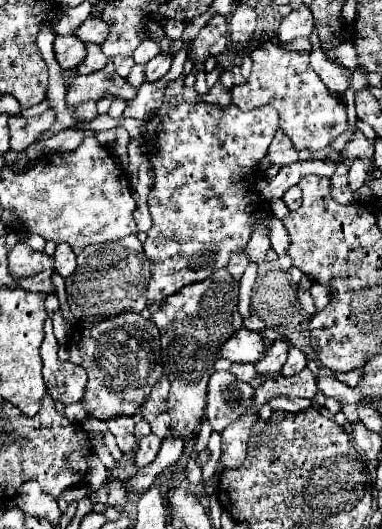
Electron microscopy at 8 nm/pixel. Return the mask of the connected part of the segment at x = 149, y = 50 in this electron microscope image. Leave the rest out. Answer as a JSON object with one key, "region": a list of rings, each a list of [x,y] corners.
{"region":[[[145,40],[145,42],[135,50],[133,60],[135,60],[135,64],[147,64],[147,62],[149,62],[151,58],[155,58],[159,52],[161,52],[161,46],[159,46],[157,42]]]}

